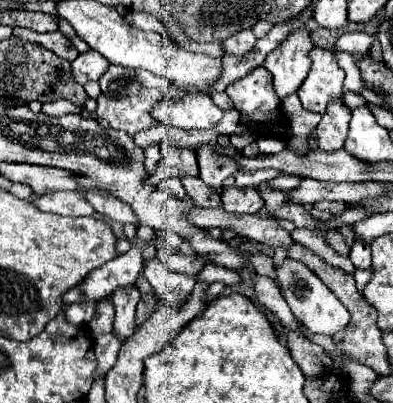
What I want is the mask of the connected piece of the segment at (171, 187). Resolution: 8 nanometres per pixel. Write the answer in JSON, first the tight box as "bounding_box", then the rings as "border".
{"bounding_box":[157,177,185,199],"border":[[[175,177],[161,181],[161,183],[157,185],[157,189],[165,191],[167,195],[171,195],[171,197],[175,197],[175,199],[183,199],[183,197],[185,197],[185,189],[183,189],[183,183],[181,183],[179,179],[175,179]]]}

